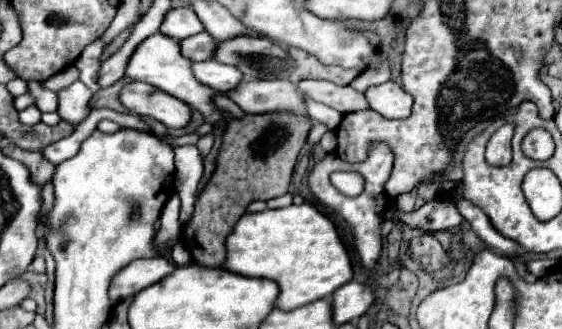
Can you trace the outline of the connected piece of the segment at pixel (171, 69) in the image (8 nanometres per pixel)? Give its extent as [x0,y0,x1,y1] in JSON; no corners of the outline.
[127,34,221,134]

